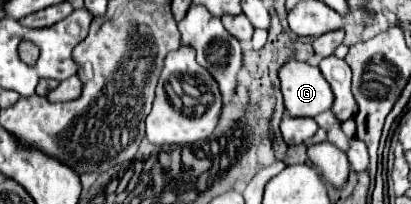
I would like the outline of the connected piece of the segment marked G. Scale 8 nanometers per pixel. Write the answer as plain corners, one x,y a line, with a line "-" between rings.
292,59
280,67
278,79
290,117
314,117
334,103
334,93
318,67

